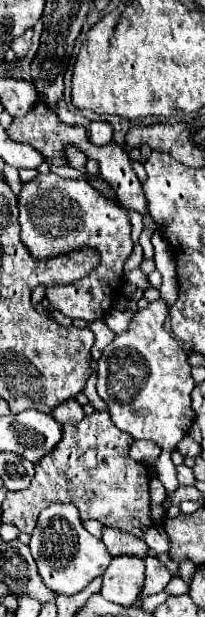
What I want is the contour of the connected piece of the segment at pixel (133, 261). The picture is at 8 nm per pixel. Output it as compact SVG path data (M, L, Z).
M136 243L134 245L134 251L132 251L132 255L128 257L128 261L126 261L126 265L123 268L123 277L126 277L133 269L136 269L140 263L142 263L142 247L140 247L140 243Z

